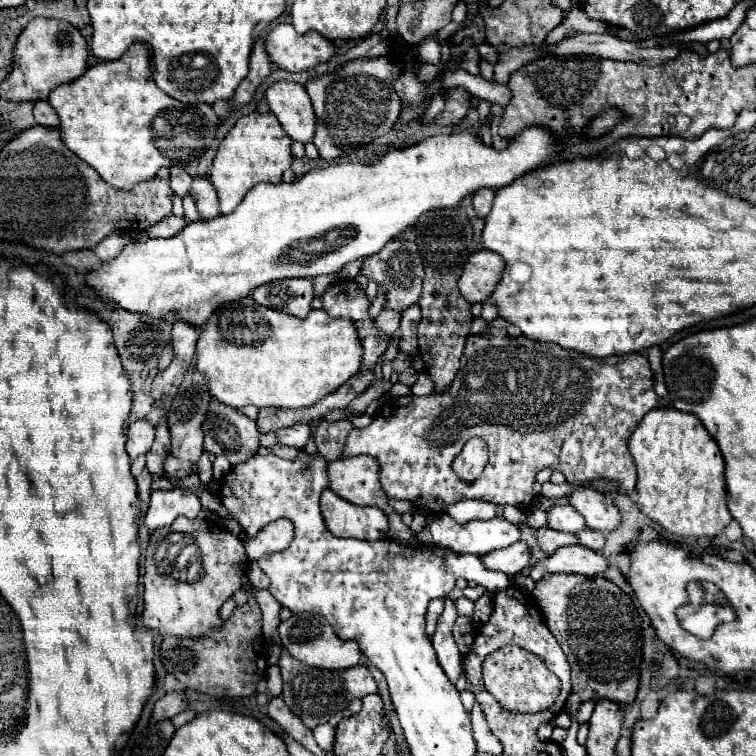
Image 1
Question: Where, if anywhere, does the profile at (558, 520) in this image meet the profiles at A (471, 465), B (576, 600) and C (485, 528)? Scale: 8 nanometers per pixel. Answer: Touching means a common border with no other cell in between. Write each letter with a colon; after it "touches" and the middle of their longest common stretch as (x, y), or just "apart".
A: apart
B: apart
C: apart

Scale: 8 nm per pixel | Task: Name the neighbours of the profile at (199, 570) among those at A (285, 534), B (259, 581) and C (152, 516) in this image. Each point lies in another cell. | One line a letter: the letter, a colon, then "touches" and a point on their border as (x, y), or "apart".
A: touches (245, 550)
B: touches (245, 572)
C: touches (175, 519)

